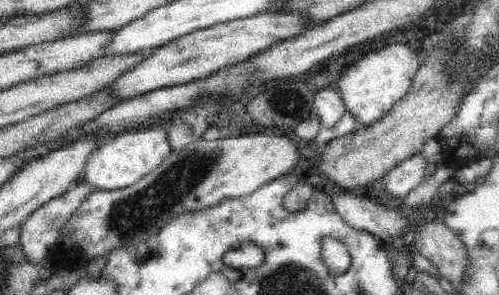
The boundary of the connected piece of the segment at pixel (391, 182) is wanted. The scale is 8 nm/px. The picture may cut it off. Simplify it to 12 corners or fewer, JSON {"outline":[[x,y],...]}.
{"outline":[[421,154],[403,160],[384,178],[384,190],[403,199],[423,179]]}

